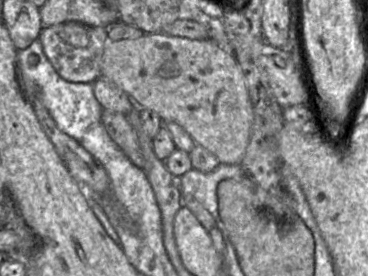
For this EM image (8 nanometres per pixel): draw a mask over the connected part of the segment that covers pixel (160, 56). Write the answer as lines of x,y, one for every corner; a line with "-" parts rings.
144,33
141,37
135,39
108,41
102,56
100,77
106,78
123,90
127,95
129,95
137,107
150,109
156,112
163,121
171,121
180,125
188,132
196,144
203,146
214,154
220,163
229,165
241,163
249,143
250,129
253,120
253,107
244,75
235,57
225,49
218,46
211,39
191,40
184,37
170,36
164,33

